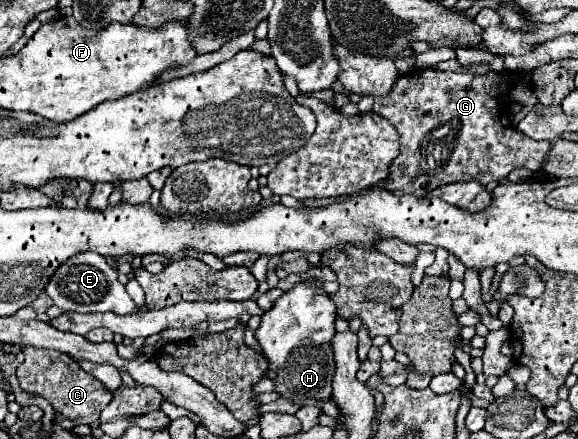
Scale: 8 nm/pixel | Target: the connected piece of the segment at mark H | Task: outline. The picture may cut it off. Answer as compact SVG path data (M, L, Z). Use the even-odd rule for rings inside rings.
M321 281L299 283L279 297L263 317L255 339L269 361L265 377L275 383L275 391L291 403L305 407L331 399L331 383L335 375L335 357L331 339L335 333L337 309L329 295L321 289Z

